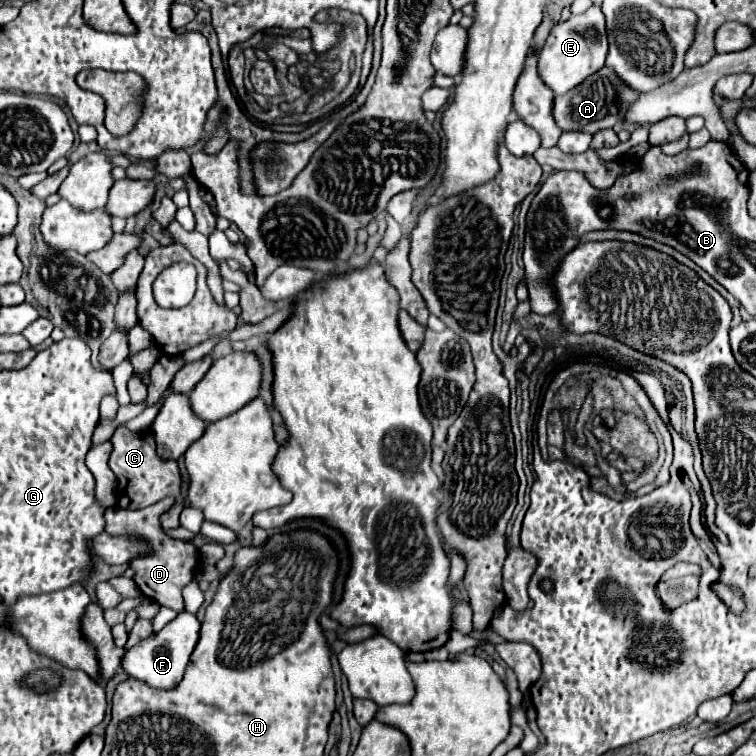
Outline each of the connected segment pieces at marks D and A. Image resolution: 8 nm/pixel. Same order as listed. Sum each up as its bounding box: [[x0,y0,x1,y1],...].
[[104,498,200,612],[554,68,640,134]]

